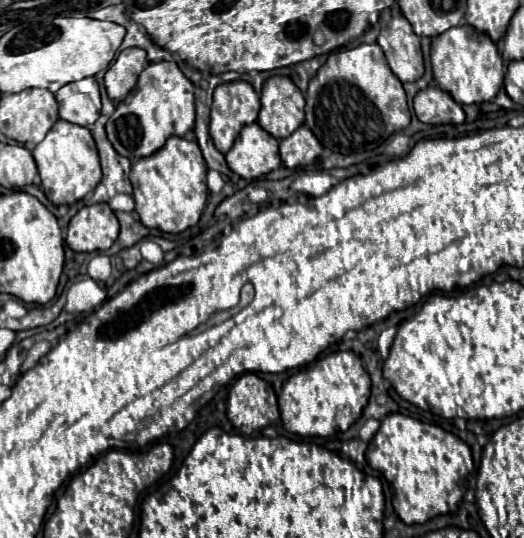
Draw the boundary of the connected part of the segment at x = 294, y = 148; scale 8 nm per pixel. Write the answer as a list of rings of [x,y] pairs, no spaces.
[[[302,124],[288,138],[280,140],[280,158],[288,168],[312,164],[320,156],[320,152],[322,152],[322,144],[306,124]]]

